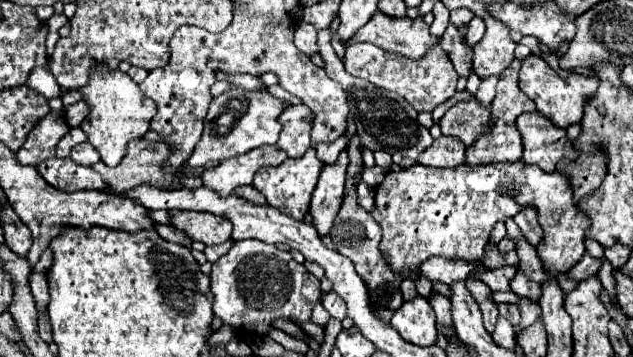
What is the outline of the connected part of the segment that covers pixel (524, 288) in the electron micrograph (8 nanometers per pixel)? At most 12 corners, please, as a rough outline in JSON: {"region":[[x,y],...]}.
{"region":[[522,269],[510,281],[510,291],[538,303],[542,285]]}

